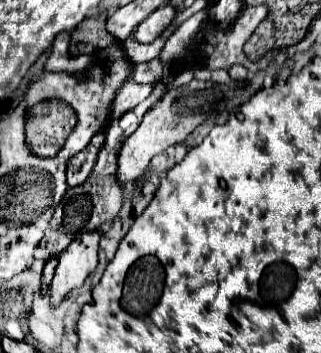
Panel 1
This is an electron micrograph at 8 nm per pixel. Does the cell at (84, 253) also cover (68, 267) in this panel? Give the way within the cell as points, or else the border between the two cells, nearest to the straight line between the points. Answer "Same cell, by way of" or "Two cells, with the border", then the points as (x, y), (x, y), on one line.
Same cell, by way of (79, 264)

